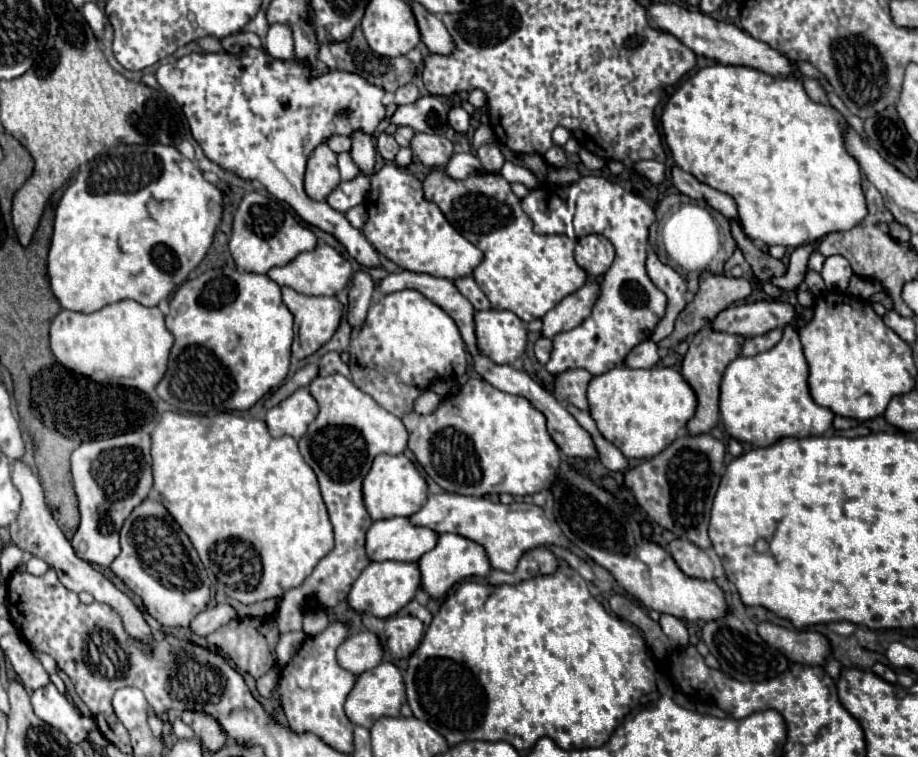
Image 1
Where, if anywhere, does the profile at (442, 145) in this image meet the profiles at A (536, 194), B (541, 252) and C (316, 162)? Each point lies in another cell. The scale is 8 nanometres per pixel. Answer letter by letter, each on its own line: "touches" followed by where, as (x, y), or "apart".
A: apart
B: touches (436, 167)
C: apart

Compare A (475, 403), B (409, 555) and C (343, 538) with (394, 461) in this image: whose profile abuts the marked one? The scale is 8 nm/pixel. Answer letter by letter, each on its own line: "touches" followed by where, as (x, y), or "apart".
A: touches (419, 468)
B: touches (391, 518)
C: touches (367, 473)

